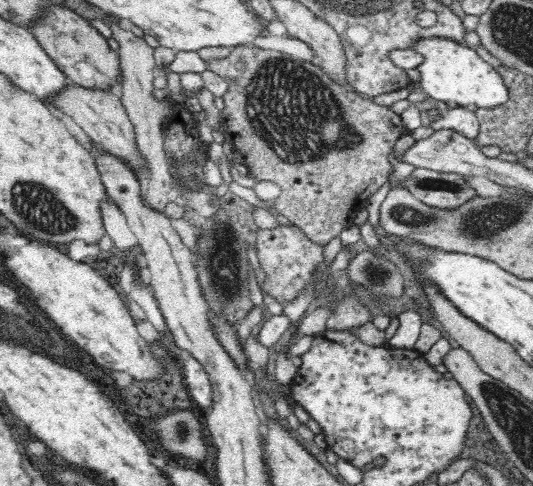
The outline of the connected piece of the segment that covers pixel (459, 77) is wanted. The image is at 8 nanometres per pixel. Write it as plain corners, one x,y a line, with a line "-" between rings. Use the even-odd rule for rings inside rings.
429,38
427,41
417,42
413,49
425,55
425,60
417,68
421,73
421,80
411,81
406,88
409,92
418,87
439,102
455,104
456,107
470,110
495,110
508,104
509,89
505,85
504,78
497,72
497,68
491,67
477,55
474,48
461,46
444,38

